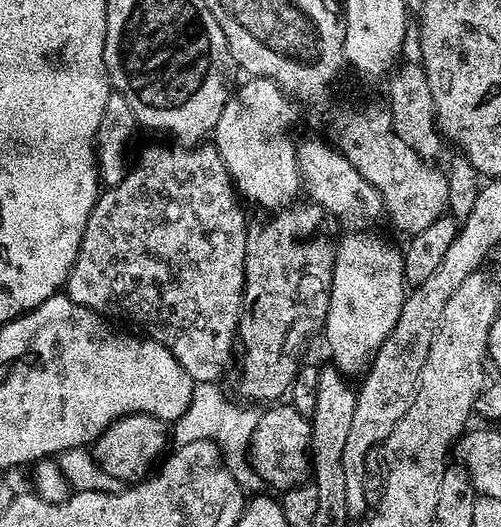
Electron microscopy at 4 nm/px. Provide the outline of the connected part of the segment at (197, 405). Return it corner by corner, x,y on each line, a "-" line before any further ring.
199,381
193,386
191,403
187,411
183,411
182,417
171,425
171,441
174,446
195,443
196,441
216,441
222,452
227,454
229,470
233,472
233,478
243,487
262,484
261,476
253,469
253,462
249,459
249,444
253,438
253,432
257,426
258,410
248,404
236,405
227,394
221,390
220,384
211,381

